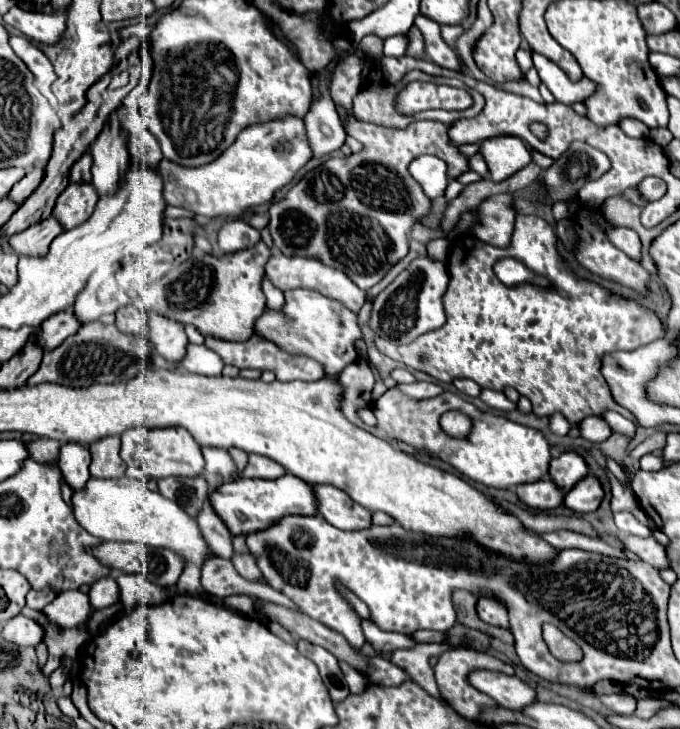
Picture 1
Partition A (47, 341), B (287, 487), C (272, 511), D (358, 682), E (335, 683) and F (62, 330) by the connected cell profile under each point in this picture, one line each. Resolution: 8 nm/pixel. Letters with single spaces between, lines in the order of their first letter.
A F
B C
D
E

